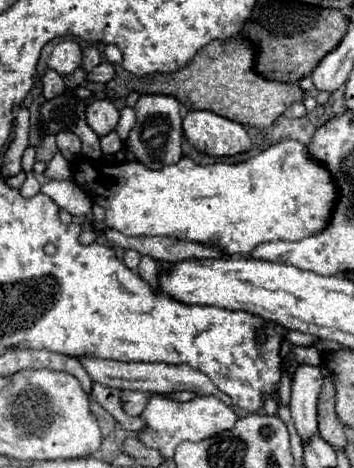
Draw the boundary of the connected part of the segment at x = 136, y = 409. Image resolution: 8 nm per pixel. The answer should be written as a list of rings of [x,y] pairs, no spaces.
[[[121,390],[121,404],[123,404],[123,410],[129,414],[129,416],[139,416],[149,398],[155,396],[155,394],[147,394],[147,392],[135,392],[135,390]]]

